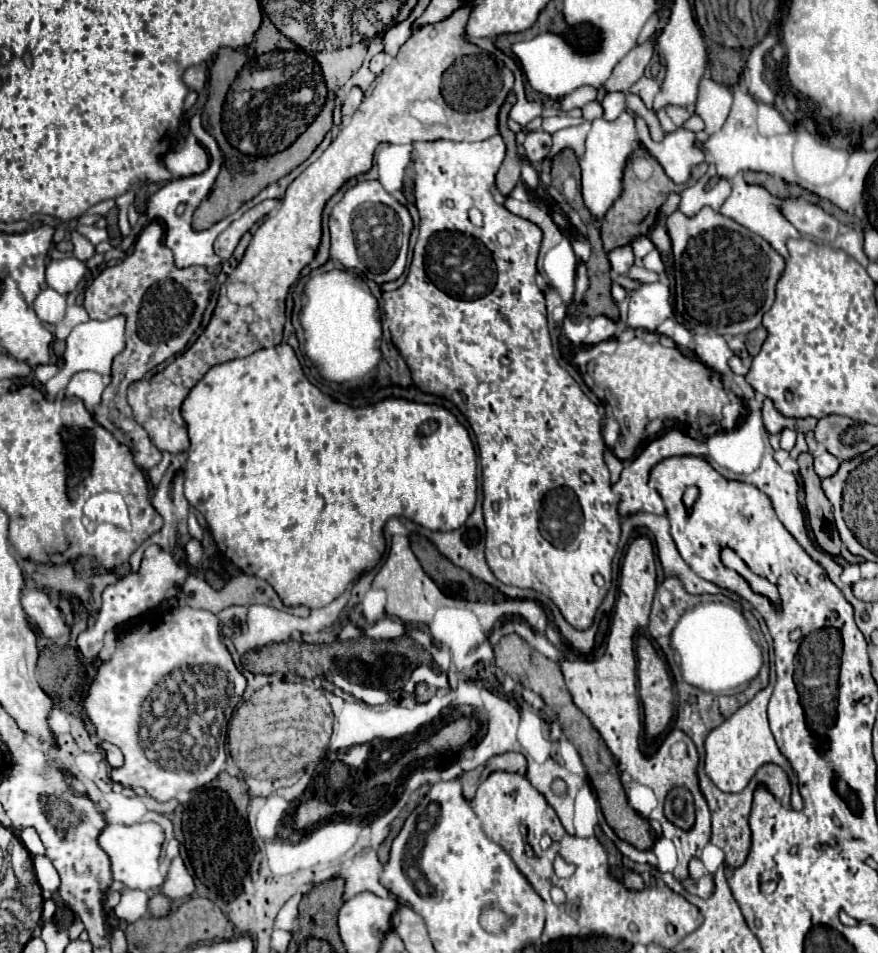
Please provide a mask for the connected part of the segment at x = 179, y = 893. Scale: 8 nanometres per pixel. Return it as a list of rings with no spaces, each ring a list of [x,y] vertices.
[[[174,857],[168,875],[160,887],[160,893],[168,899],[184,899],[194,891],[194,879],[188,875],[180,857]]]

